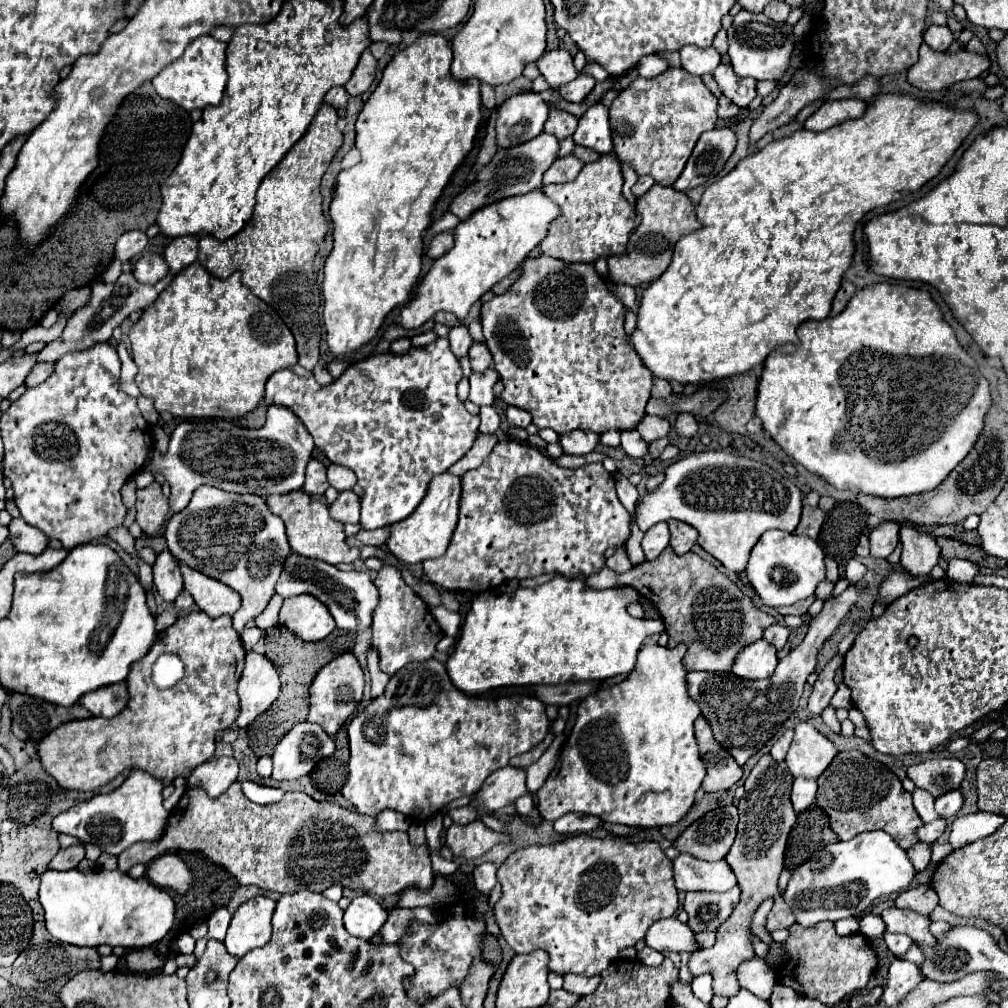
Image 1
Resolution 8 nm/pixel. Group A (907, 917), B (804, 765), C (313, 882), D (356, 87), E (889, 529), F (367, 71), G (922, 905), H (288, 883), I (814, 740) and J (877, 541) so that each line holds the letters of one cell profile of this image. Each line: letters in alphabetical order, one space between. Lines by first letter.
A
B I
C H
D F
E J
G

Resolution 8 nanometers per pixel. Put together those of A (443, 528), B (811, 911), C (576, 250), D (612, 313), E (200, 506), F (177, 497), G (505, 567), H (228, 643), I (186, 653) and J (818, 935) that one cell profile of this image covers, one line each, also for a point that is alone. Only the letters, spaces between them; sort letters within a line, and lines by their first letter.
A
B
C
D
E
F
G
H I
J

